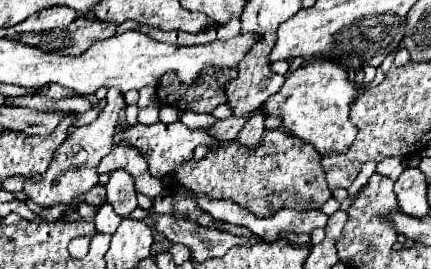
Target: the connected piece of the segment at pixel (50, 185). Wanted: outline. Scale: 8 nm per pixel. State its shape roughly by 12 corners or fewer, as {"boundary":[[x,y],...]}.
{"boundary":[[109,89],[99,117],[77,127],[43,175],[25,177],[25,195],[77,213],[77,197],[97,183],[125,109]]}

